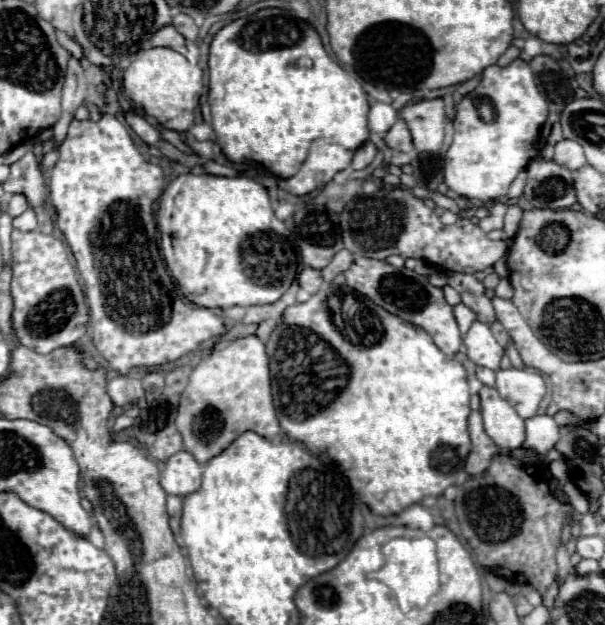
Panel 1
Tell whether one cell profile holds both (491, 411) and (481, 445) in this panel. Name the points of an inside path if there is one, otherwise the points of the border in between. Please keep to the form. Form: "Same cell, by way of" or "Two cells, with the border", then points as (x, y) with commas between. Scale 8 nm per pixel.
Two cells, with the border (480, 411), (482, 414), (483, 426), (486, 430), (486, 433), (488, 434), (488, 437), (490, 437), (490, 439), (492, 439), (492, 441), (503, 452)

